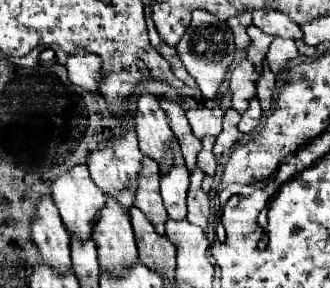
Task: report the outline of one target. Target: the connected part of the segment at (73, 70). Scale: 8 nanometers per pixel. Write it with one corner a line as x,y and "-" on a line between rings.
76,50
68,54
66,60
66,70
70,82
84,90
94,90
98,92
98,78
102,76
102,60
86,50

